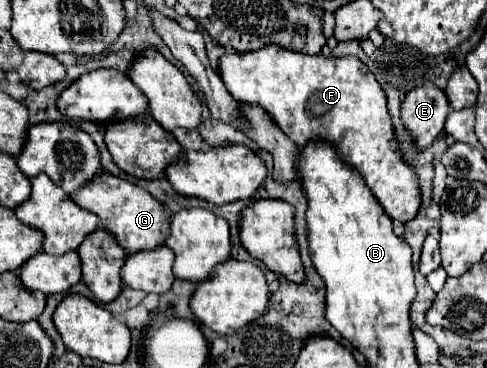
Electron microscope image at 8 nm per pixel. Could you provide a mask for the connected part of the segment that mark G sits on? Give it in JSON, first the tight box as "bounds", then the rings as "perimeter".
{"bounds":[71,172,171,254],"perimeter":[[[99,172],[91,182],[87,182],[79,192],[71,194],[73,202],[77,202],[81,208],[91,210],[99,216],[105,230],[109,230],[119,246],[127,250],[127,254],[155,250],[157,246],[163,246],[163,238],[167,236],[167,226],[171,216],[165,212],[163,202],[155,200],[147,190],[113,176],[109,172]]]}

